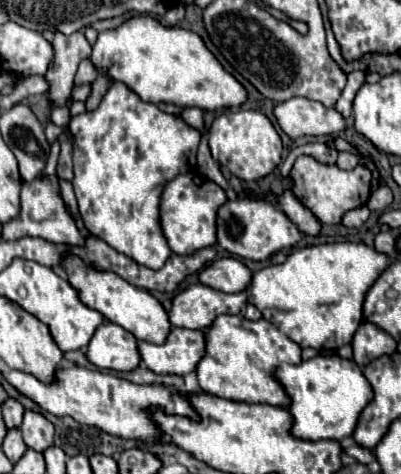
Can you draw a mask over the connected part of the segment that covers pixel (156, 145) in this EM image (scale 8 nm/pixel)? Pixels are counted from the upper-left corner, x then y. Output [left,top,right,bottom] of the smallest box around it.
[70,81,200,269]

